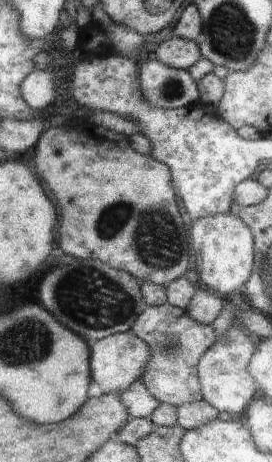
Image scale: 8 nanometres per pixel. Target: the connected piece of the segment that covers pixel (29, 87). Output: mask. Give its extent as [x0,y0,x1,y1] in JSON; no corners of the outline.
[23,70,56,114]

